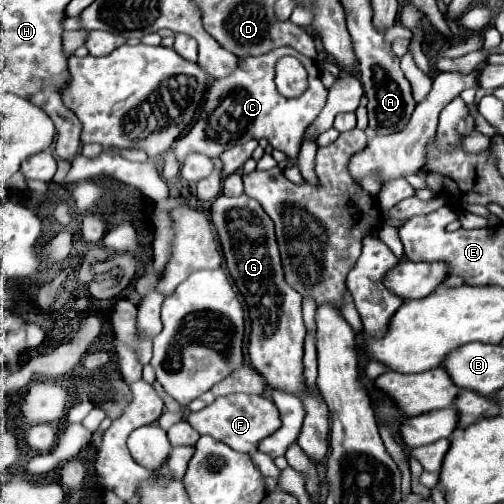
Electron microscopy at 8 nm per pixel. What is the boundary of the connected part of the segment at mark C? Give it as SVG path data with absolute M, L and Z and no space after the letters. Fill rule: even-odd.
M277 47L259 57L239 59L231 75L213 79L207 85L205 105L197 123L189 129L187 135L179 137L173 145L177 159L183 161L185 155L191 151L203 153L207 157L219 157L227 147L235 147L239 143L245 143L247 139L261 139L261 137L265 137L273 149L283 151L287 157L297 155L305 129L311 125L311 121L317 119L317 115L321 113L327 101L327 89L323 87L319 75L321 75L319 65L305 55L299 55L293 47ZM283 55L297 57L309 73L309 87L301 97L285 99L275 89L273 67L275 67L275 61Z

